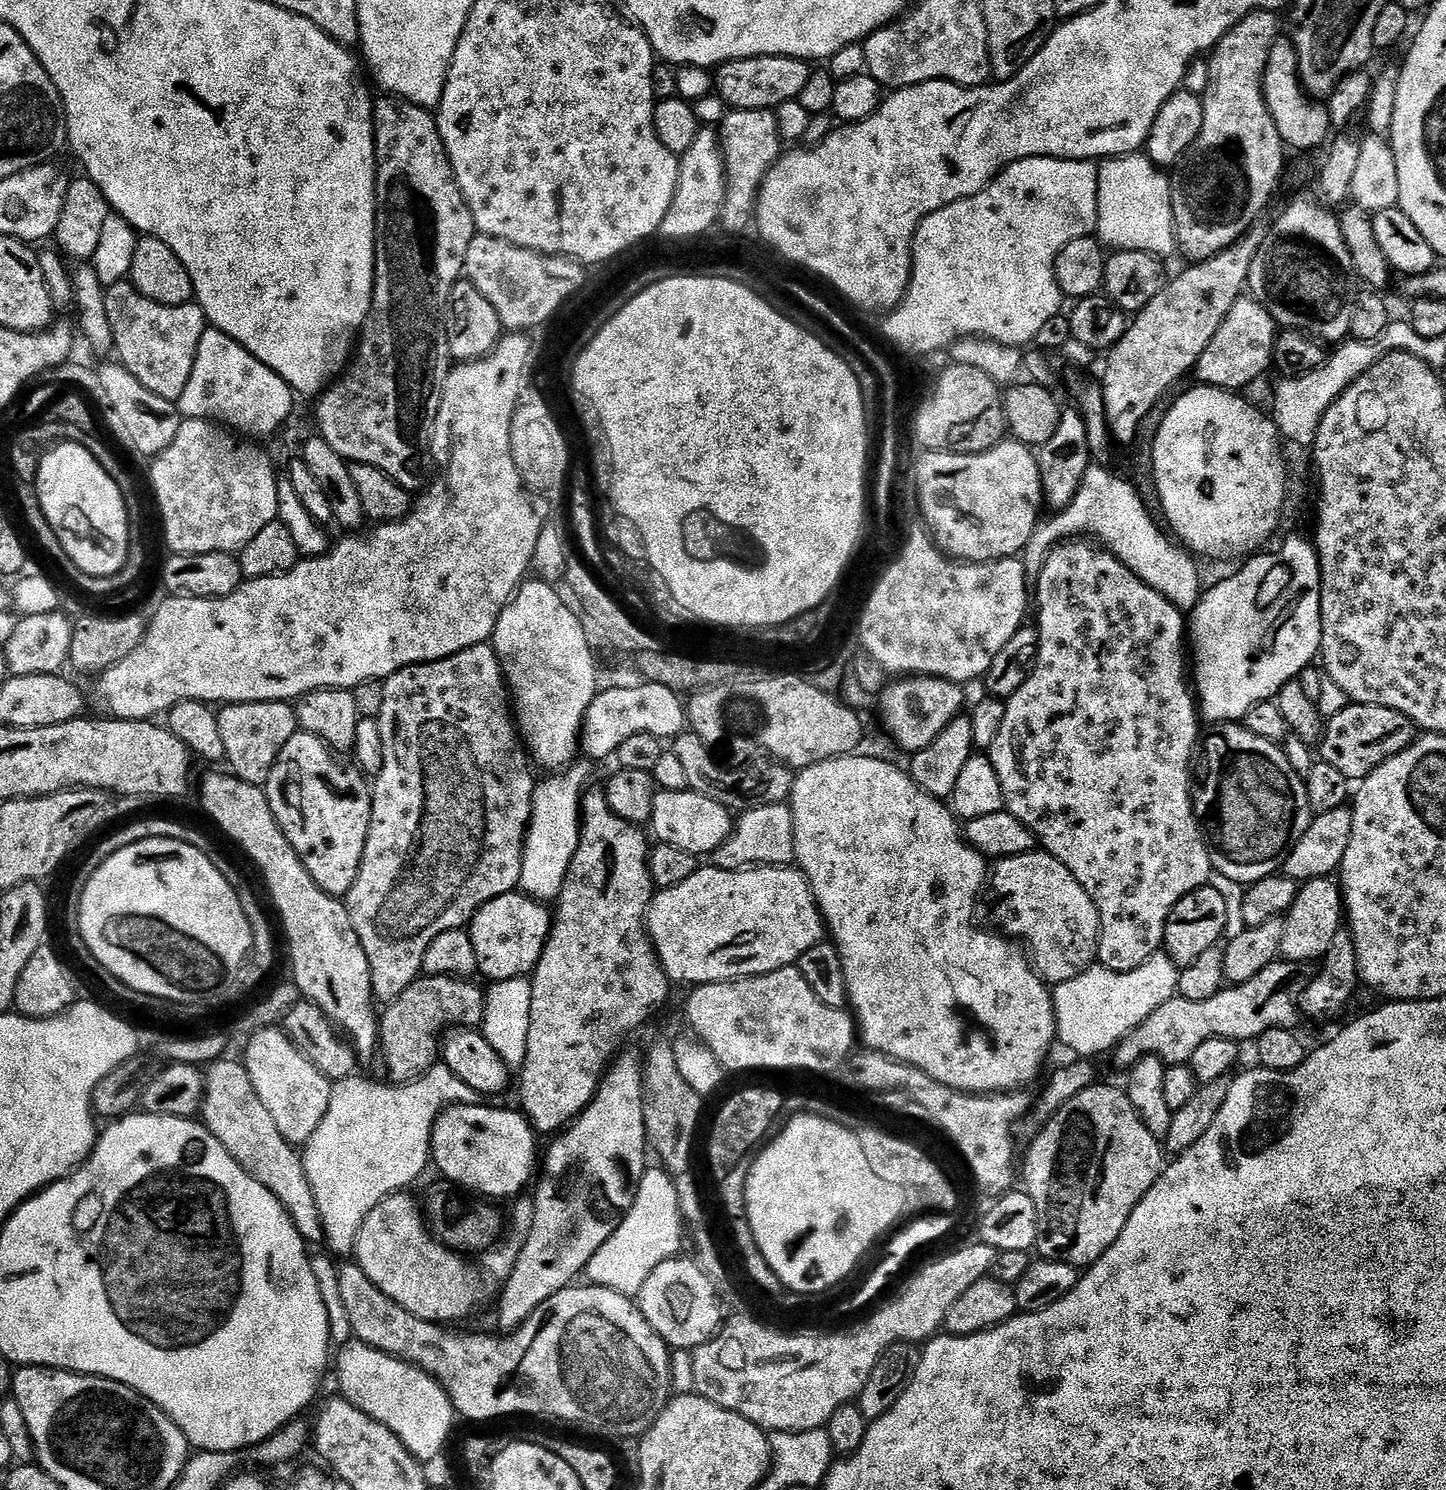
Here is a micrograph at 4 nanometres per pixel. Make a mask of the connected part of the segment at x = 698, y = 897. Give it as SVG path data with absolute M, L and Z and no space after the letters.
M700 866L686 882L678 882L673 888L661 888L653 895L652 905L648 907L646 917L646 936L652 941L652 947L656 949L656 959L664 968L665 975L673 985L688 984L687 986L699 986L702 984L721 984L731 980L745 980L751 976L765 976L774 970L791 968L810 950L810 946L821 943L826 936L824 917L820 915L820 909L816 907L816 899L808 879L796 866L753 866L739 872L727 872L721 868Z

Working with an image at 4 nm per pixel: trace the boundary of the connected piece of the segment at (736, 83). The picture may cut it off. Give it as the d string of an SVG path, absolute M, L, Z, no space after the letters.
M759 56L758 58L746 58L745 60L730 60L720 65L714 72L714 92L721 96L732 110L749 112L750 110L777 110L784 103L799 101L802 86L812 77L813 69L809 61L796 60L792 56Z

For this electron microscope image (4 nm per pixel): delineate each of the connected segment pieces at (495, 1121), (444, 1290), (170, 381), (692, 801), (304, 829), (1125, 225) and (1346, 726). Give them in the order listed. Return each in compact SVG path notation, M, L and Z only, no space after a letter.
M479 1103L474 1106L454 1104L446 1108L432 1125L430 1160L446 1179L461 1184L466 1191L501 1202L518 1195L528 1183L528 1187L533 1183L538 1168L538 1136L523 1112L484 1107Z
M408 1194L388 1196L366 1214L358 1230L354 1260L386 1298L423 1320L464 1320L484 1300L481 1273L432 1235L421 1205Z
M128 282L111 285L105 291L104 305L112 331L115 359L158 398L179 401L190 380L196 347L206 330L202 309L192 302L178 306L156 304L141 296Z
M685 790L682 792L657 791L654 798L654 810L650 828L656 831L656 840L669 844L678 850L686 850L697 858L707 857L716 852L728 841L728 835L734 827L734 816L731 816L711 795L703 796L700 792Z
M297 730L282 746L266 785L270 810L298 854L302 866L326 894L347 897L358 878L372 813L367 779L355 767L339 764L337 755L314 734Z
M1132 153L1123 157L1109 157L1101 161L1098 166L1099 170L1099 198L1098 198L1098 222L1096 223L1096 236L1105 247L1115 251L1128 251L1138 249L1140 251L1159 252L1158 250L1168 250L1174 248L1176 243L1176 231L1173 226L1173 206L1172 206L1172 189L1171 181L1167 175L1154 163L1146 154Z
M1348 702L1345 705L1345 708L1338 709L1329 720L1327 717L1322 728L1322 735L1318 741L1318 749L1320 748L1319 759L1330 765L1336 775L1345 781L1359 782L1365 780L1375 768L1382 766L1382 762L1402 754L1402 750L1406 750L1411 746L1413 740L1417 739L1418 732L1412 721L1407 720L1405 716L1401 716L1399 712L1382 706L1374 706L1373 704Z

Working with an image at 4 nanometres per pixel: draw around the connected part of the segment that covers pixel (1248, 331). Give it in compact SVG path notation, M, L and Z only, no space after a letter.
M1241 298L1238 302L1234 302L1234 306L1230 306L1230 314L1226 314L1222 326L1218 326L1218 334L1214 334L1214 338L1210 338L1210 346L1206 346L1206 350L1202 350L1202 358L1198 358L1194 376L1200 379L1197 381L1201 385L1209 388L1244 390L1240 388L1254 383L1267 368L1273 367L1272 351L1276 345L1277 335L1278 325L1276 320L1264 309L1264 306L1255 298Z

